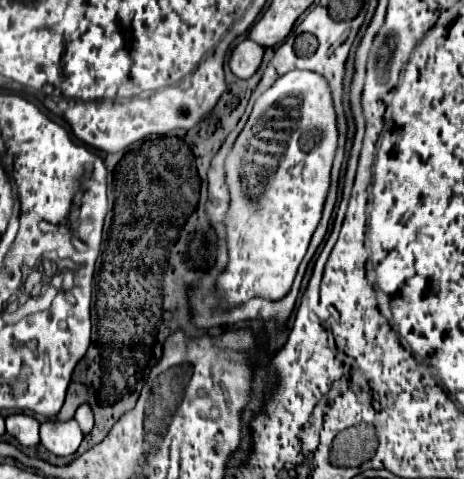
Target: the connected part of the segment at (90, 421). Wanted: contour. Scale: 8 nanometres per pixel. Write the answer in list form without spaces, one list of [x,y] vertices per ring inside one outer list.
[[[82,404],[82,406],[76,410],[76,416],[74,416],[74,418],[78,420],[78,424],[80,424],[80,428],[82,428],[84,434],[88,434],[88,432],[92,430],[92,426],[94,426],[94,416],[92,416],[92,410],[90,410],[88,404]]]

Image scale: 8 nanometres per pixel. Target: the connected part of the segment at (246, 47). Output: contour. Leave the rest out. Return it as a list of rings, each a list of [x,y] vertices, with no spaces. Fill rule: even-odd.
[[[244,40],[232,50],[228,66],[234,76],[250,78],[256,72],[256,68],[260,66],[262,56],[264,56],[264,48],[260,48],[252,40]]]

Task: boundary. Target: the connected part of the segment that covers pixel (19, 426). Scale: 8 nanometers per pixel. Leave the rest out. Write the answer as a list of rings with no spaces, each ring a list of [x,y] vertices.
[[[12,414],[6,418],[6,432],[20,444],[20,446],[36,446],[38,438],[38,422],[26,414]]]

